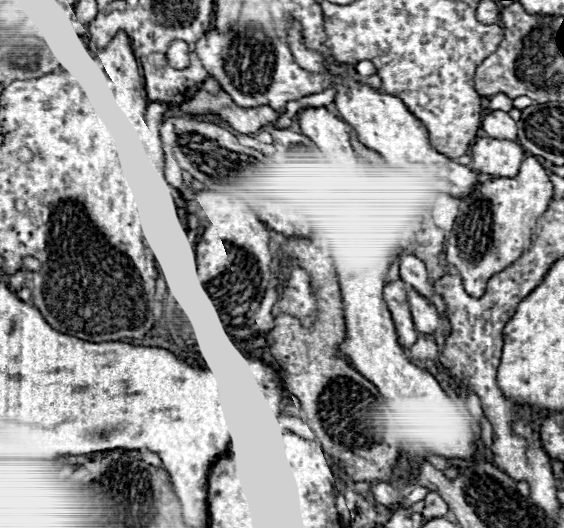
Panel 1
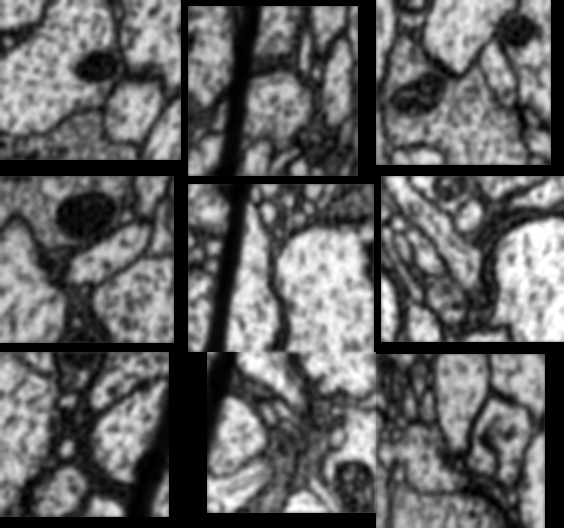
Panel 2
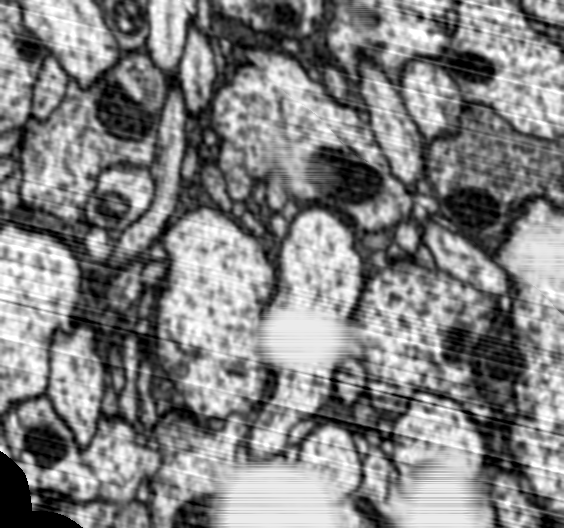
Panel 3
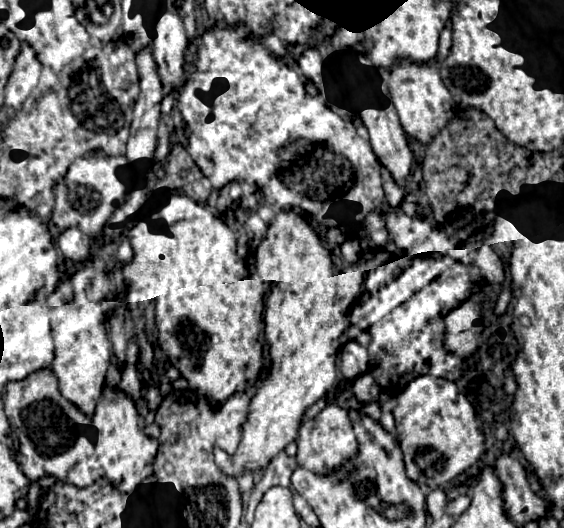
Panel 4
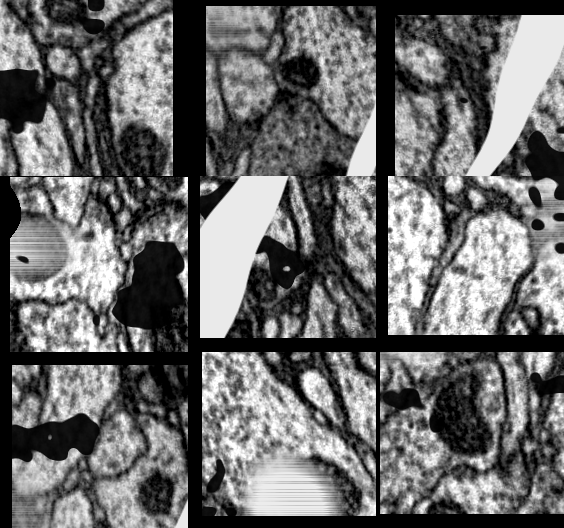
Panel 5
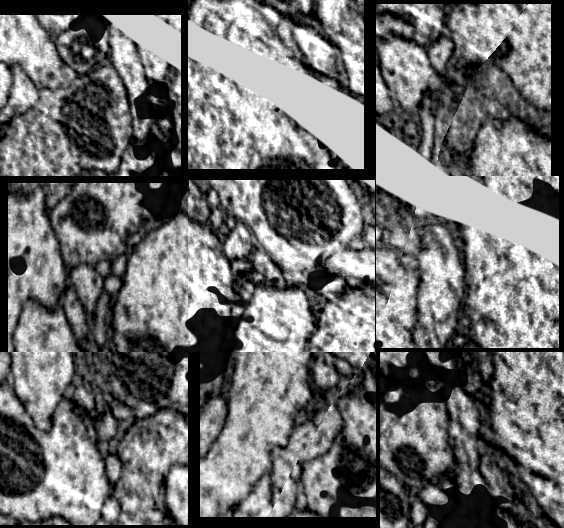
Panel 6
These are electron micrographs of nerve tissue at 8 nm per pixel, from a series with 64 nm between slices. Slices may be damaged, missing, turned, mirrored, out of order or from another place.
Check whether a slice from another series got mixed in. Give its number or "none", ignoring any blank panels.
1

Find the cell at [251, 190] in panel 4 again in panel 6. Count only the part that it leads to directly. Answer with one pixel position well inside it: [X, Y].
[240, 244]

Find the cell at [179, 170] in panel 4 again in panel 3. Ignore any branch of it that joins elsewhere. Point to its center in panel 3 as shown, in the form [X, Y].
[212, 179]

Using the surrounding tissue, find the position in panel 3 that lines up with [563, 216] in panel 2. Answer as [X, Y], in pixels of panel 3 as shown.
[7, 237]

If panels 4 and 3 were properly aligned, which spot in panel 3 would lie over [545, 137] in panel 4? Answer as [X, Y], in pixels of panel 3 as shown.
[549, 124]

